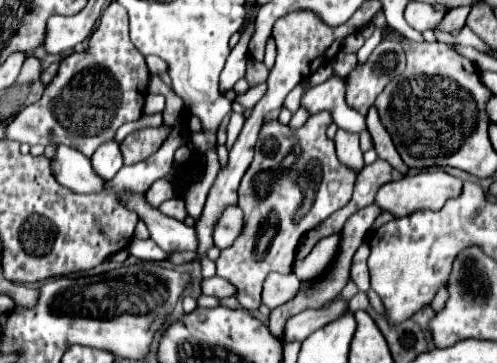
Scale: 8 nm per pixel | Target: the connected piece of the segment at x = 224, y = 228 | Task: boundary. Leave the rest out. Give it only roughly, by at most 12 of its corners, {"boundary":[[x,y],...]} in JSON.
{"boundary":[[227,208],[215,228],[219,250],[233,246],[245,226],[243,210]]}

